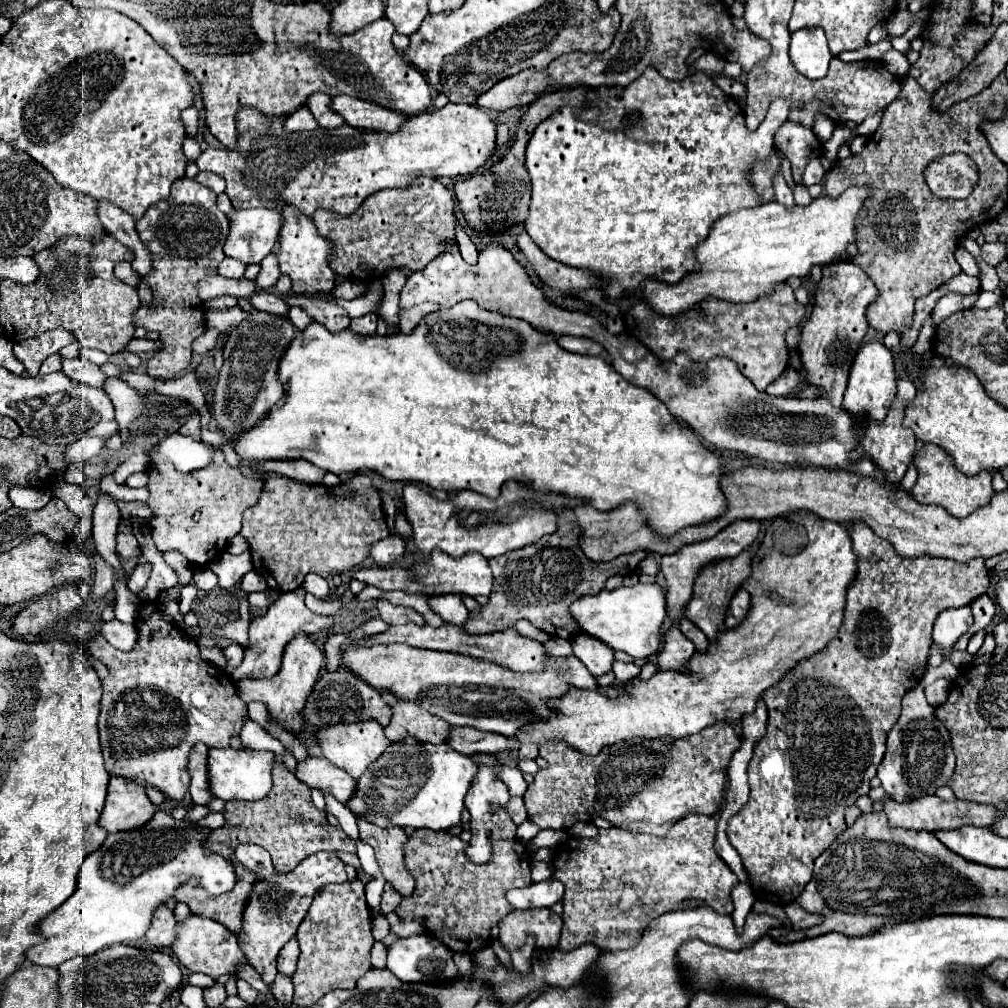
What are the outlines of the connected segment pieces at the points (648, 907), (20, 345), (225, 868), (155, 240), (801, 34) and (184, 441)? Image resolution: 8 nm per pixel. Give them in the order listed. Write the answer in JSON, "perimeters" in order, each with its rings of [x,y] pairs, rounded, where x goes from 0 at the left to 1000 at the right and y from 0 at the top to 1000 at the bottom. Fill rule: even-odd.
{"perimeters":[[[[685,808],[671,815],[661,829],[643,829],[627,827],[615,821],[595,823],[591,831],[565,831],[552,841],[550,849],[550,869],[562,879],[560,885],[560,921],[556,931],[556,942],[565,944],[581,935],[595,938],[597,942],[619,942],[629,940],[641,919],[661,907],[671,903],[683,903],[692,899],[704,899],[712,907],[726,905],[724,883],[730,879],[732,871],[714,855],[708,845],[710,831],[710,812],[708,810],[690,810]]],[[[50,327],[44,329],[36,335],[28,335],[22,339],[16,339],[12,349],[14,353],[24,361],[26,369],[30,373],[36,373],[40,367],[40,361],[50,353],[50,351],[58,351],[60,345],[63,345],[65,341],[71,339],[71,333],[67,333],[65,327]]],[[[157,804],[153,808],[153,812],[137,821],[137,823],[129,823],[129,825],[115,825],[109,827],[105,831],[105,835],[87,851],[83,851],[83,857],[77,865],[77,875],[75,875],[75,883],[73,887],[63,895],[63,899],[60,899],[58,903],[50,905],[46,911],[40,913],[40,917],[36,919],[40,929],[44,931],[42,937],[32,938],[30,942],[26,942],[26,952],[30,952],[36,958],[60,958],[62,954],[73,950],[73,948],[85,948],[85,946],[95,946],[99,942],[103,942],[105,938],[111,937],[131,937],[135,933],[139,933],[145,923],[149,921],[151,915],[151,903],[159,897],[169,897],[173,893],[173,885],[179,879],[179,875],[183,875],[185,871],[196,871],[198,877],[210,887],[222,887],[226,883],[230,883],[230,879],[234,877],[234,865],[230,855],[226,855],[220,849],[214,847],[204,847],[200,841],[202,831],[208,825],[194,825],[190,821],[188,813],[173,813],[167,806]]],[[[183,175],[171,183],[169,196],[159,198],[147,206],[143,216],[135,220],[135,228],[137,228],[143,244],[149,248],[151,268],[145,276],[149,288],[137,288],[139,306],[133,310],[131,321],[133,321],[133,325],[155,327],[159,331],[161,345],[147,357],[147,373],[159,375],[159,377],[169,377],[169,375],[179,373],[179,369],[183,369],[188,363],[188,355],[190,355],[188,343],[204,327],[204,321],[202,321],[204,310],[202,310],[198,294],[194,292],[196,290],[194,282],[198,278],[202,278],[204,274],[214,272],[214,264],[222,256],[220,244],[222,244],[228,224],[226,224],[224,212],[220,212],[214,204],[214,192],[206,185],[200,185],[194,179],[188,179]]],[[[794,28],[786,32],[784,60],[800,77],[817,77],[825,54],[821,50],[819,34],[813,28]],[[812,73],[812,75],[806,75]]],[[[177,429],[161,435],[155,446],[163,454],[167,454],[179,468],[190,468],[190,466],[198,466],[206,462],[208,450],[210,450],[208,440],[194,438],[188,433],[181,433]]]]}

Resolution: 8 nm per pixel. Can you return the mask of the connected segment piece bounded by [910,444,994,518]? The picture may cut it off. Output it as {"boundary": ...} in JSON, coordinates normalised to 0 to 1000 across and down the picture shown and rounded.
{"boundary":[[[915,440],[907,452],[907,462],[911,466],[911,476],[905,484],[905,494],[913,500],[929,500],[935,502],[940,510],[946,510],[948,514],[956,514],[964,510],[968,504],[978,502],[984,494],[984,470],[978,466],[978,474],[970,472],[958,472],[948,462],[944,462],[944,456],[935,444],[929,444],[929,440]]]}

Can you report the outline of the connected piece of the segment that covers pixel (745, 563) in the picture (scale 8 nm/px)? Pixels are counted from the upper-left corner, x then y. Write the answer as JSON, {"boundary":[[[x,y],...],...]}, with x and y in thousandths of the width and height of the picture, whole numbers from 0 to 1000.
{"boundary":[[[734,548],[728,554],[708,556],[704,560],[700,560],[698,565],[694,565],[690,579],[688,579],[687,593],[679,601],[679,611],[685,617],[688,617],[704,633],[704,637],[708,637],[714,623],[718,623],[718,611],[722,605],[722,599],[724,599],[728,587],[734,583],[734,579],[742,573],[742,569],[744,569],[744,550],[742,548]]]}

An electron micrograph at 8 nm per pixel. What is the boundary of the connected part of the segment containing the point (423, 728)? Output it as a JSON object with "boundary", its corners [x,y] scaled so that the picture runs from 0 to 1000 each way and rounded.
{"boundary":[[[391,696],[389,698],[389,714],[381,722],[381,728],[387,736],[397,736],[403,730],[409,730],[417,736],[440,738],[444,730],[444,716],[437,716],[437,712],[425,708],[421,702],[409,696]]]}

